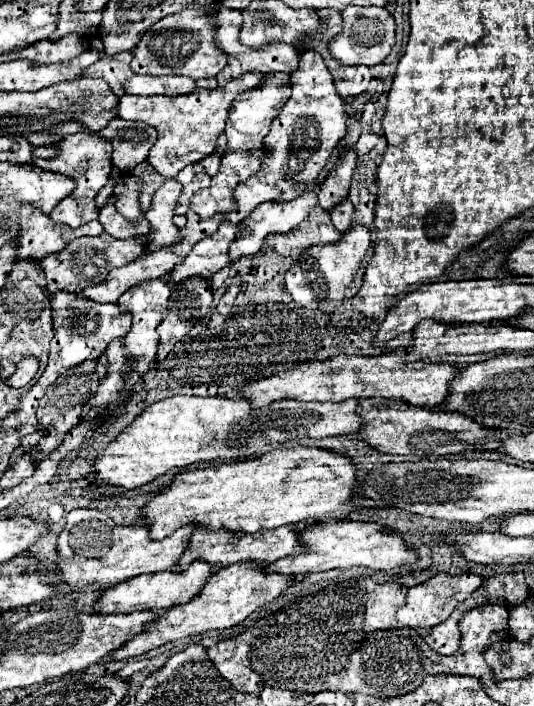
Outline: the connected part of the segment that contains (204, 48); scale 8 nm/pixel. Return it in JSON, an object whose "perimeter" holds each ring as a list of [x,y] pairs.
{"perimeter":[[[186,8],[182,12],[164,16],[150,30],[144,32],[140,44],[134,48],[132,70],[136,74],[178,74],[198,78],[212,78],[224,68],[224,54],[212,42],[212,22],[204,18],[202,10]]]}

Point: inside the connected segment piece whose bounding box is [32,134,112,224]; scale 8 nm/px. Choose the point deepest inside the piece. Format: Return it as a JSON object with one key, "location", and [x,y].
{"location":[86,160]}

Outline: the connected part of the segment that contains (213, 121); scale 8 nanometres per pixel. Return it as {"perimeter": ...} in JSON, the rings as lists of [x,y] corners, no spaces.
{"perimeter":[[[247,72],[225,86],[217,87],[216,90],[198,88],[190,94],[178,94],[178,96],[122,96],[118,114],[120,118],[140,120],[158,130],[158,140],[150,148],[148,162],[162,176],[174,178],[188,164],[194,164],[214,152],[216,140],[224,132],[224,122],[228,122],[228,110],[232,102],[238,100],[236,96],[242,92],[238,90],[239,87],[248,87],[248,90],[251,90],[262,84],[264,76],[268,75]]]}

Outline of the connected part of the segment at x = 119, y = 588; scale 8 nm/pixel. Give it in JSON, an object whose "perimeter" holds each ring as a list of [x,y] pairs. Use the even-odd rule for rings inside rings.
{"perimeter":[[[194,560],[188,570],[182,572],[156,572],[156,574],[142,574],[132,580],[126,580],[122,584],[116,584],[108,588],[102,598],[94,604],[94,610],[100,614],[118,614],[118,612],[134,612],[134,610],[168,610],[178,604],[190,602],[194,596],[198,596],[212,572],[220,570],[222,566],[212,566],[210,562],[204,560]]]}

